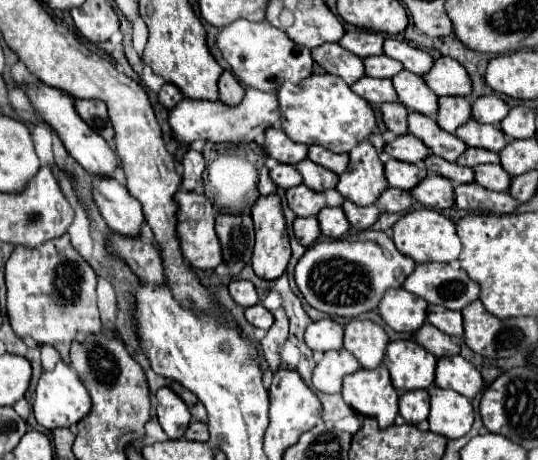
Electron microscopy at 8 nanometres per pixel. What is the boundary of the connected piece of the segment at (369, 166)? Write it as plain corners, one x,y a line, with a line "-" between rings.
360,141
352,153
346,171
340,175
336,189
342,197
356,205
372,205
376,197
388,187
384,165
372,143

